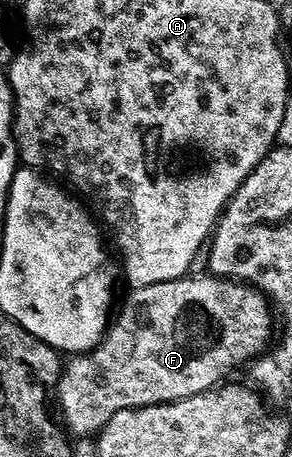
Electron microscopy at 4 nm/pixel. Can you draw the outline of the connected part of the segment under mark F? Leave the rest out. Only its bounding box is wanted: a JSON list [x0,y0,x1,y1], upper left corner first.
[56,276,276,439]

